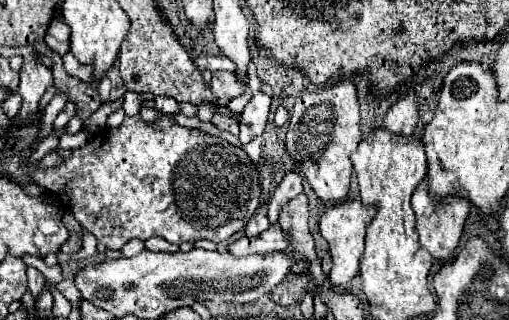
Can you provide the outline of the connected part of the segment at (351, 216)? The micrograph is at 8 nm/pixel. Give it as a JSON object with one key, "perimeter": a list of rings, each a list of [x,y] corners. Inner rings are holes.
{"perimeter":[[[349,200],[331,206],[319,222],[323,238],[329,242],[329,252],[333,256],[333,268],[329,272],[331,284],[347,284],[359,272],[359,260],[363,256],[363,242],[365,242],[365,228],[369,220],[375,216],[375,206],[365,206],[361,200]]]}

